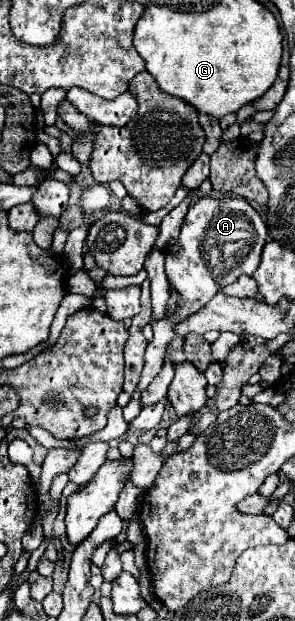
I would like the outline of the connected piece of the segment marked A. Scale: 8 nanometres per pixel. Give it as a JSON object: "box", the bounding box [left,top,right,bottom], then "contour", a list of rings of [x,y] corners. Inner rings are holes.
{"box":[124,197,266,423],"contour":[[[202,197],[196,205],[190,207],[178,241],[166,251],[166,273],[170,289],[180,295],[178,299],[180,307],[176,307],[176,311],[170,317],[158,320],[158,323],[150,321],[154,339],[146,347],[144,371],[138,381],[138,387],[132,393],[130,403],[124,407],[124,419],[128,423],[134,421],[136,415],[142,411],[140,393],[148,389],[152,379],[160,373],[166,347],[176,335],[174,327],[178,325],[178,321],[200,311],[222,287],[234,283],[240,275],[252,275],[256,271],[256,265],[260,263],[264,243],[266,243],[266,225],[262,217],[250,207],[248,201],[240,197],[228,197],[228,199]]]}

